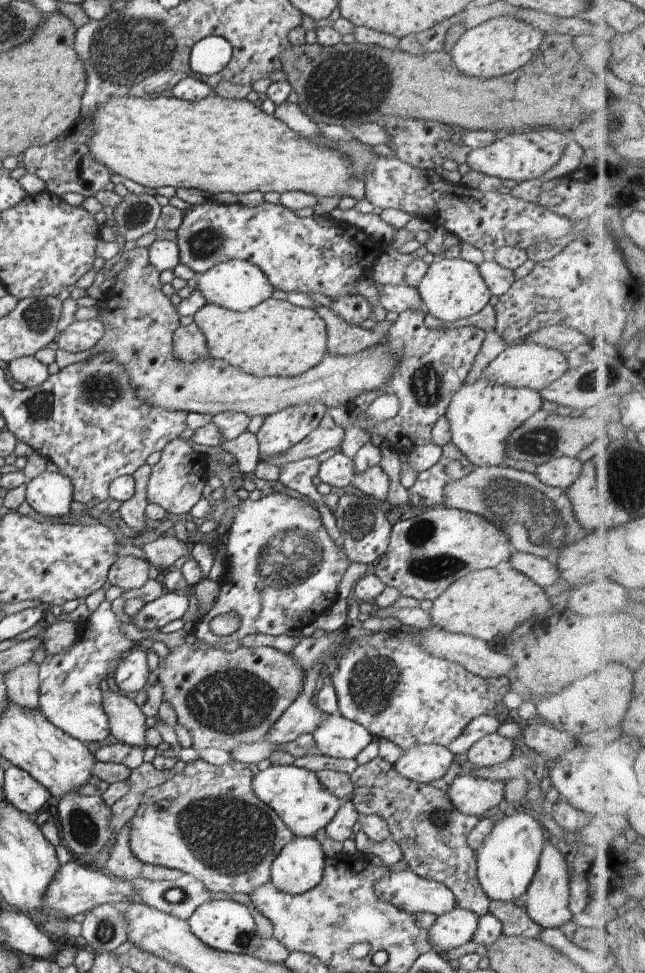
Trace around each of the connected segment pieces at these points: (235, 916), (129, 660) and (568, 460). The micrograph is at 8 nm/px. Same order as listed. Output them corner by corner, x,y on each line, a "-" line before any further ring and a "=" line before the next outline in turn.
211,900
202,904
193,914
189,923
190,932
209,948
228,954
252,955
260,946
262,938
256,932
254,918
244,904
232,900
=
133,649
118,664
114,672
114,680
122,692
143,693
146,689
150,674
147,653
=
561,456
537,465
535,475
546,486
566,490
580,476
582,467
578,457

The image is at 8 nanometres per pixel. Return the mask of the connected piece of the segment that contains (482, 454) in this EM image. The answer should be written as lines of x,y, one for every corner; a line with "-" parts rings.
484,374
472,384
463,385
452,395
445,417
450,423
451,441
476,467
499,466
507,456
506,439
541,406
539,391
531,388
516,388
490,382

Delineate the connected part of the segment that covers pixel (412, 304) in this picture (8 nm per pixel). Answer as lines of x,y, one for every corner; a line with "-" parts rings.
386,284
380,294
379,303
379,306
382,306
386,311
396,310
400,313
412,308
412,311
418,311
421,316
427,313
417,289
405,284
400,286

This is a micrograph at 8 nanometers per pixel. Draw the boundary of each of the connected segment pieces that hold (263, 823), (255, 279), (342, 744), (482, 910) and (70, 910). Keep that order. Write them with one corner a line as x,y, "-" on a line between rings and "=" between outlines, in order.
201,759
188,762
180,774
168,776
165,783
142,794
130,822
131,852
142,863
196,876
212,892
254,894
262,884
268,884
276,856
295,835
254,794
252,780
254,775
249,766
235,759
223,766
212,766
=
228,260
212,266
206,272
198,273
196,289
202,292
207,303
214,304
232,311
245,312
271,298
275,288
262,274
262,270
244,260
=
328,716
314,730
317,752
336,759
356,759
370,742
372,736
355,721
343,716
=
381,757
374,758
367,764
358,765
351,775
351,782
354,792
350,801
354,808
360,815
378,814
386,820
391,831
391,839
400,846
404,854
403,859
410,865
411,872
423,879
434,880
447,886
454,895
456,907
471,910
479,917
489,912
491,900
481,887
477,875
477,854
467,843
468,833
479,821
477,816
462,814
454,808
445,791
400,776
394,766
=
71,860
68,864
61,865
59,871
54,874
52,882
46,888
44,896
44,912
56,918
73,919
75,914
86,913
92,907
107,904
120,906
120,904
142,903
138,896
138,888
130,880
123,880
111,875
105,870
98,872
90,870
83,861

